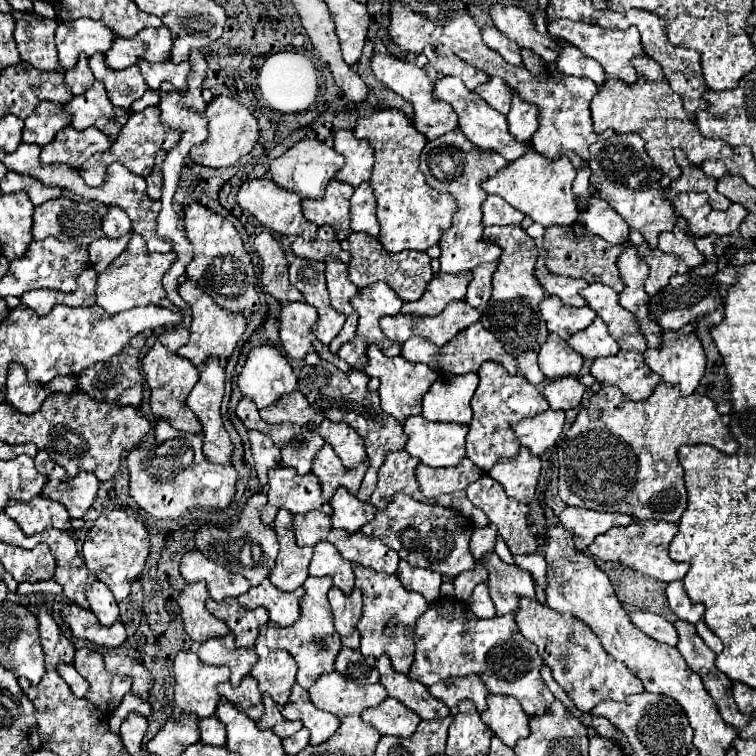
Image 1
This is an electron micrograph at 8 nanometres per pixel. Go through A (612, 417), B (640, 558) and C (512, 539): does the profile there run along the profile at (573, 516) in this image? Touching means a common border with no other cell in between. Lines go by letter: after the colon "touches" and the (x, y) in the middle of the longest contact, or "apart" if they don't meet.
A: touches (601, 510)
B: touches (607, 530)
C: apart

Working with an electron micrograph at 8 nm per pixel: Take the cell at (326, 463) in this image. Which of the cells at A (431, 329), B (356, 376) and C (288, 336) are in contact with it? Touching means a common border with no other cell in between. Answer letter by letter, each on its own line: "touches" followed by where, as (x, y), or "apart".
A: apart
B: touches (364, 475)
C: apart

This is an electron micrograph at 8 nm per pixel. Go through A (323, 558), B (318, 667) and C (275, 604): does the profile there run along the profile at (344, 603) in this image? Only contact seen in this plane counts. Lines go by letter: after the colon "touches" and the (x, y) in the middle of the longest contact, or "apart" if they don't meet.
A: touches (343, 591)
B: touches (332, 617)
C: apart

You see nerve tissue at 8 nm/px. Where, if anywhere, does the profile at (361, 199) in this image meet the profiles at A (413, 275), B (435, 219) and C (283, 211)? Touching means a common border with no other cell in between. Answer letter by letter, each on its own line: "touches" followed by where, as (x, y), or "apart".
A: touches (365, 233)
B: touches (376, 207)
C: apart

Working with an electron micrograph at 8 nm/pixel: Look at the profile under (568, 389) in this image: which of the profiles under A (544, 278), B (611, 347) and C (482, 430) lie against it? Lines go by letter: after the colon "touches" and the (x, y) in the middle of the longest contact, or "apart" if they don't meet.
A: apart
B: apart
C: touches (546, 400)

